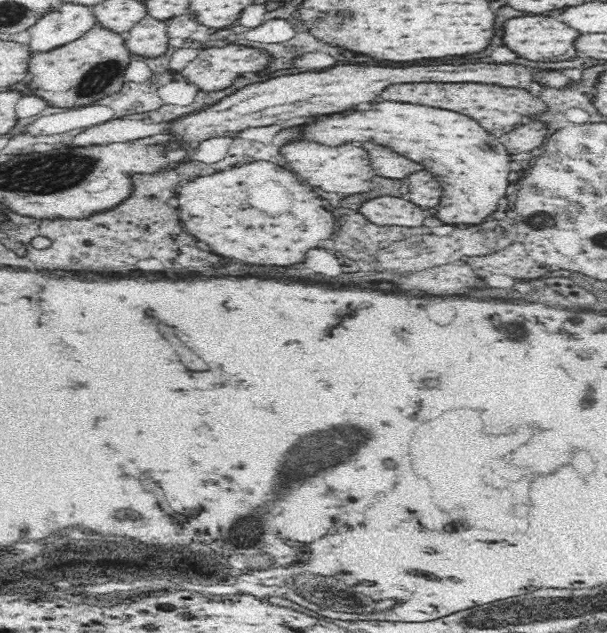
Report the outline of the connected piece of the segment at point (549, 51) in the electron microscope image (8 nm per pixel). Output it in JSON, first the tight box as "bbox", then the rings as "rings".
{"bbox":[502,16,576,60],"rings":[[[518,16],[518,18],[508,18],[502,26],[502,42],[506,48],[510,48],[516,56],[528,58],[528,60],[552,60],[552,58],[572,58],[574,56],[574,44],[572,40],[576,38],[576,30],[554,20],[548,16]]]}

